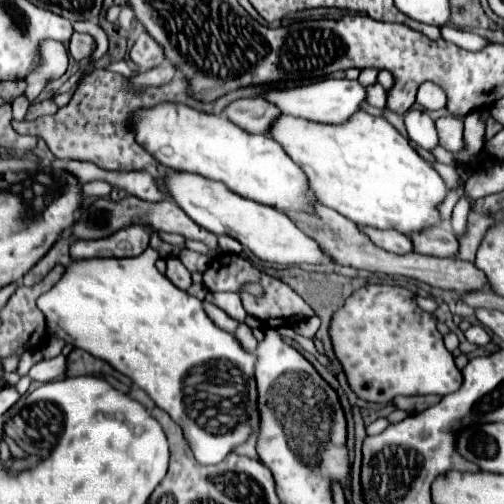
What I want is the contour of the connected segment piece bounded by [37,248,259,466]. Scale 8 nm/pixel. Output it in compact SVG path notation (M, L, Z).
M149 248L135 258L95 258L71 262L63 278L37 300L37 306L47 318L51 336L59 336L65 342L103 358L117 372L129 376L161 410L181 424L185 440L199 464L219 464L257 430L257 358L241 346L235 334L229 334L211 322L201 300L179 290L173 282L159 274L155 268L157 258L159 252Z

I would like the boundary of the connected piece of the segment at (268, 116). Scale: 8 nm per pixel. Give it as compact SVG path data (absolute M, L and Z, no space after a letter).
M243 98L229 104L225 114L233 124L241 126L243 130L269 134L271 126L283 112L265 98Z

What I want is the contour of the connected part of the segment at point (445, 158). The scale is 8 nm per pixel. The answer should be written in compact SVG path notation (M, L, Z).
M471 112L465 116L465 148L457 154L449 152L449 150L443 150L441 146L437 150L433 150L431 154L439 160L439 162L445 162L445 164L451 164L451 166L461 166L461 164L467 164L473 156L477 156L481 150L483 150L483 132L485 132L485 124L481 122L479 118L479 112Z

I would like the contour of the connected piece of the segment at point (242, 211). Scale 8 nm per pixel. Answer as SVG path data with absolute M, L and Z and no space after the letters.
M175 172L175 174L169 174L167 186L169 186L173 200L201 228L205 228L217 236L227 234L227 236L239 240L245 248L249 248L257 258L261 258L265 262L281 264L285 268L333 262L333 258L329 258L329 254L325 254L325 250L321 250L321 246L313 238L303 234L303 230L299 230L287 214L275 210L273 206L265 206L265 204L247 200L247 198L227 190L227 186L221 182L203 178L199 174Z

